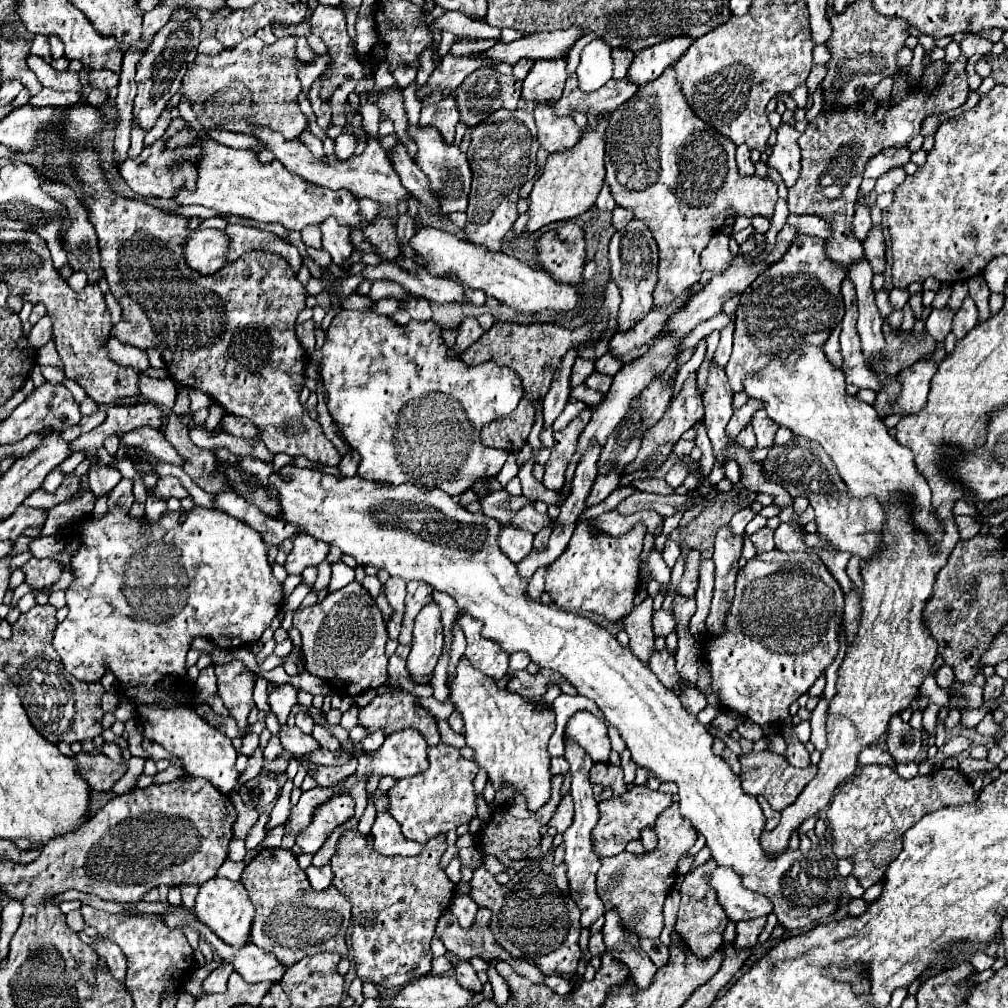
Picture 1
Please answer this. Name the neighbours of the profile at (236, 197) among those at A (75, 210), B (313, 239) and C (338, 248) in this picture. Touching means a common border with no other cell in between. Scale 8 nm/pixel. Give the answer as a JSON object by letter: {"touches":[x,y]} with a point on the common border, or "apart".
{"A":"apart","B":{"touches":[309,224]},"C":{"touches":[337,221]}}

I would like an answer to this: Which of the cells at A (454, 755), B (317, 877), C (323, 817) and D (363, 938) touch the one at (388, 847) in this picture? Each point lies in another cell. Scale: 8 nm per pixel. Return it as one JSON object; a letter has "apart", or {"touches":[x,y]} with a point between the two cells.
{"A":{"touches":[400,829]},"B":"apart","C":"apart","D":{"touches":[398,854]}}

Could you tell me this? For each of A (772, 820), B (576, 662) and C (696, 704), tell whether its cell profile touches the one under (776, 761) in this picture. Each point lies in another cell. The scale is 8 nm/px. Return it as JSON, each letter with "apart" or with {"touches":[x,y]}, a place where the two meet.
{"A":{"touches":[768,802]},"B":{"touches":[742,788]},"C":"apart"}

